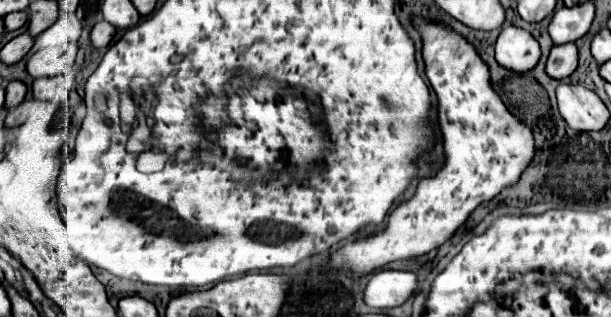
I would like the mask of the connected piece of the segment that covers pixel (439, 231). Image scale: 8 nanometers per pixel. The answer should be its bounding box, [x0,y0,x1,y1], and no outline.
[330,23,534,277]

